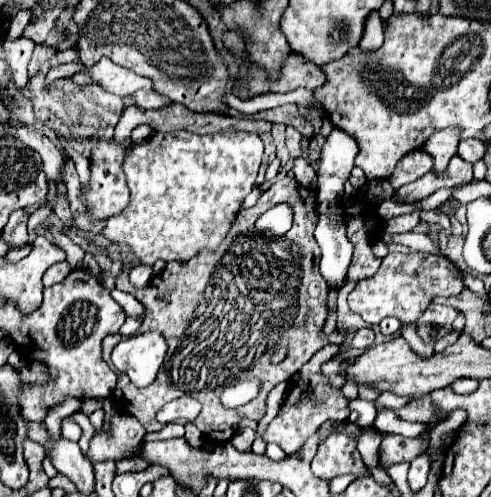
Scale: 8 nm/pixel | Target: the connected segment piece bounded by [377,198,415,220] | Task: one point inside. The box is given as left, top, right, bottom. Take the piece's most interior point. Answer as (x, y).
(388, 209)

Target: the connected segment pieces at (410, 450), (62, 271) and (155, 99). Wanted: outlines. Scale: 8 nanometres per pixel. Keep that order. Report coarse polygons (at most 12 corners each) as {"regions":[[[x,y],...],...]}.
{"regions":[[[383,434],[379,466],[429,454],[429,438]],[[69,262],[53,264],[43,274],[43,286],[61,282],[71,272]],[[137,90],[133,100],[141,108],[165,108],[169,98]]]}

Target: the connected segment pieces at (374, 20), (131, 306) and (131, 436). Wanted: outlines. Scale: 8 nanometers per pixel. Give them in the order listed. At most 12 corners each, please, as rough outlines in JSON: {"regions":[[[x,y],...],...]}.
{"regions":[[[379,14],[365,22],[359,46],[363,52],[379,50],[383,44]],[[111,290],[111,298],[121,304],[127,316],[143,316],[143,306],[121,290]],[[115,414],[91,438],[93,462],[139,456],[145,428]]]}

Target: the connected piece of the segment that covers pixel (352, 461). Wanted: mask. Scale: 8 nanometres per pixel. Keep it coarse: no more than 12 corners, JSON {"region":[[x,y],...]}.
{"region":[[331,434],[321,442],[311,470],[331,480],[369,476],[357,440]]}

